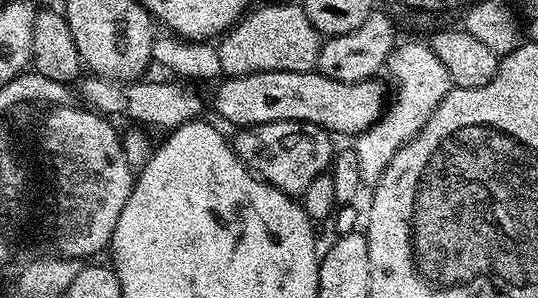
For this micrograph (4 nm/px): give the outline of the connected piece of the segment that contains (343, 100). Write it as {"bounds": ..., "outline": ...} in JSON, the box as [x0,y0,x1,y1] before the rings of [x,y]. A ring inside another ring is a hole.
{"bounds":[213,70,387,134],"outline":[[[275,70],[274,72],[251,73],[246,76],[230,76],[222,79],[216,85],[218,88],[213,92],[213,108],[227,123],[234,124],[234,129],[237,130],[259,126],[267,122],[290,120],[291,122],[314,124],[330,134],[338,134],[337,132],[360,134],[367,131],[381,117],[381,113],[387,107],[387,92],[385,96],[385,88],[379,81],[380,79],[374,78],[354,84],[340,84],[316,70],[303,73]]]}

